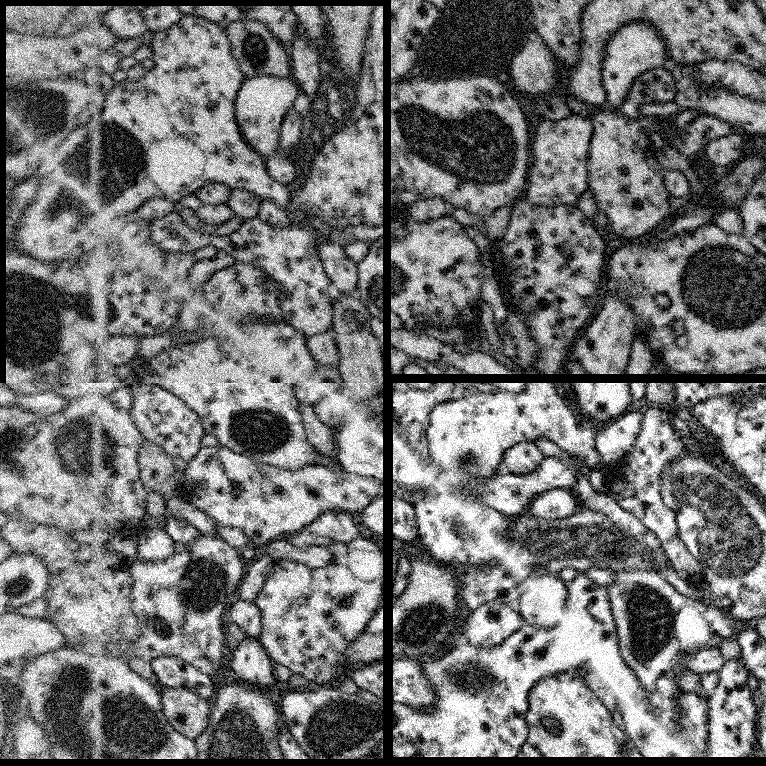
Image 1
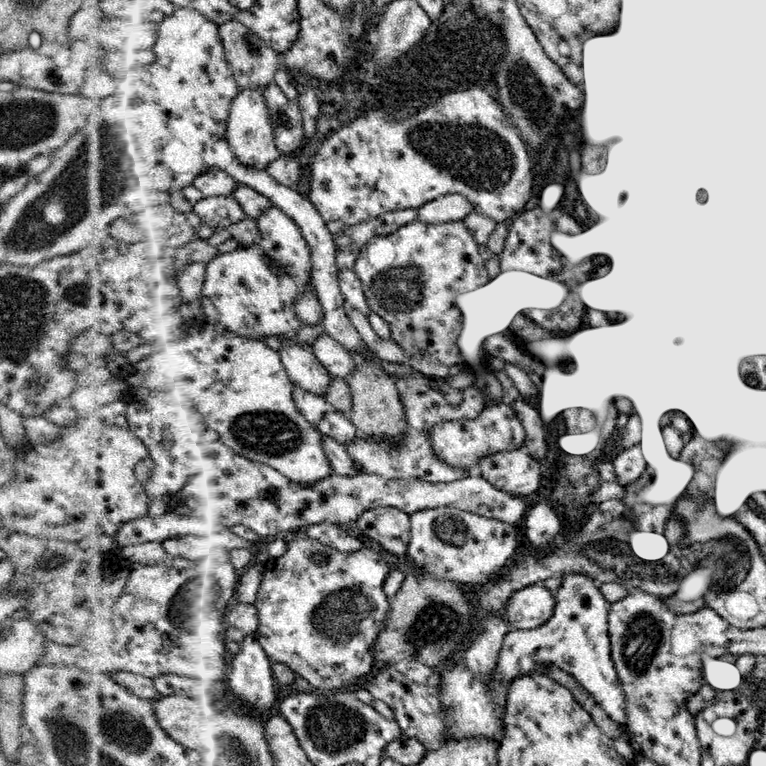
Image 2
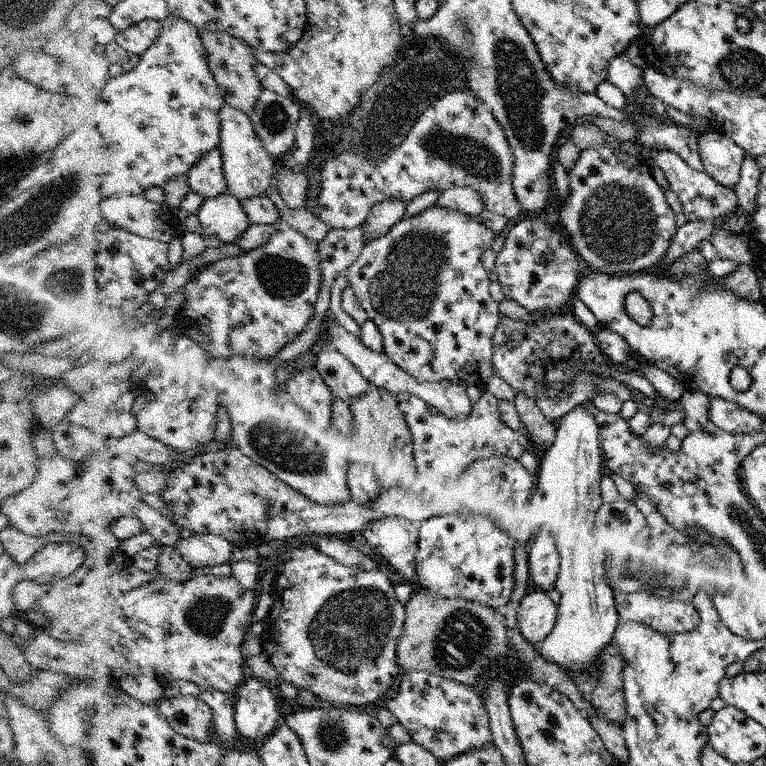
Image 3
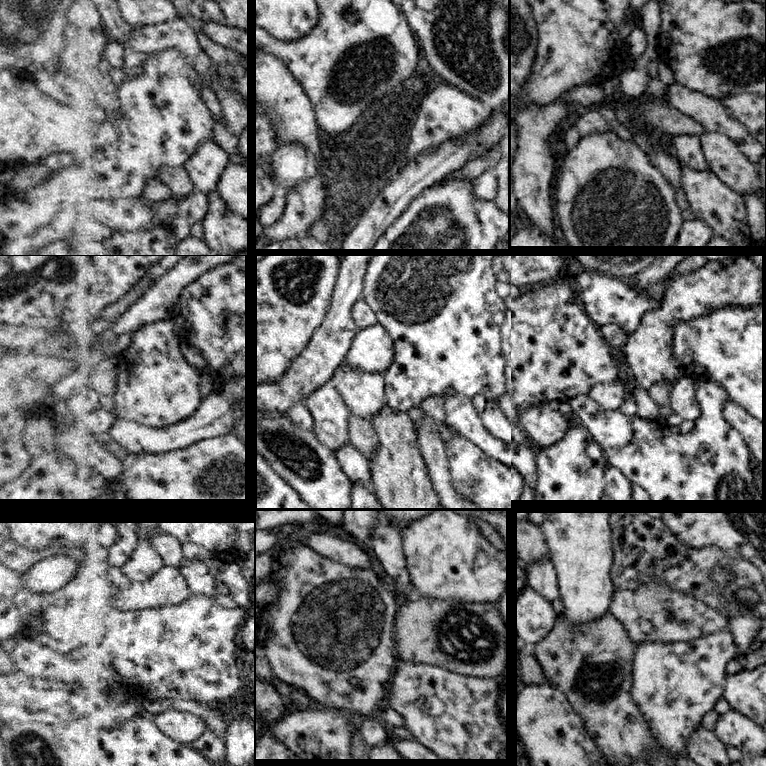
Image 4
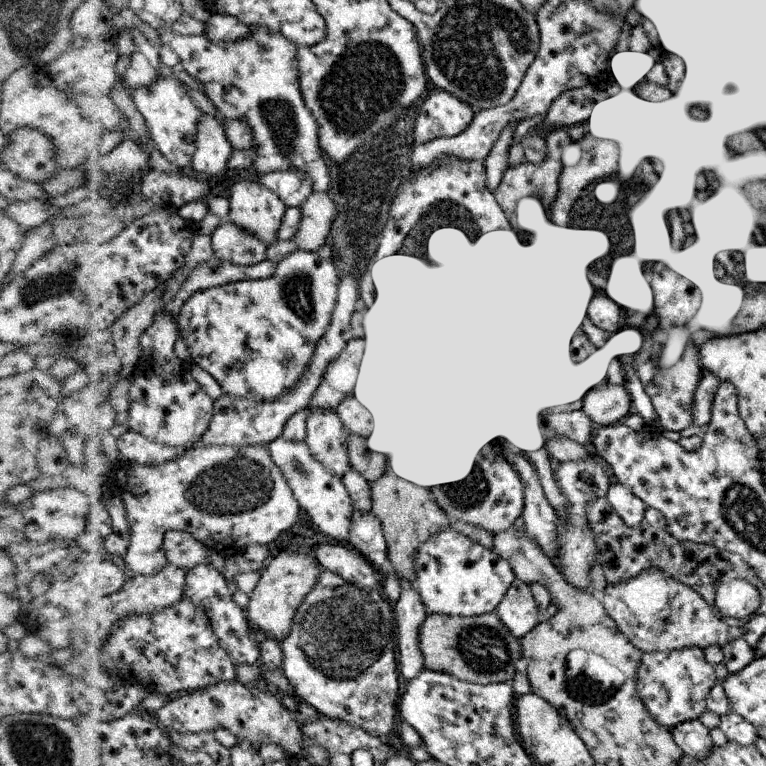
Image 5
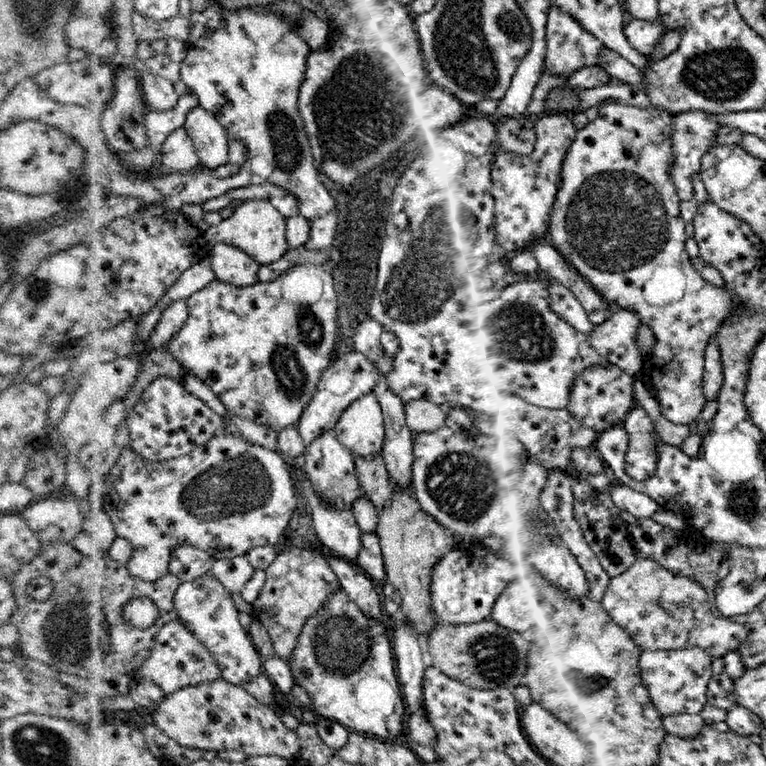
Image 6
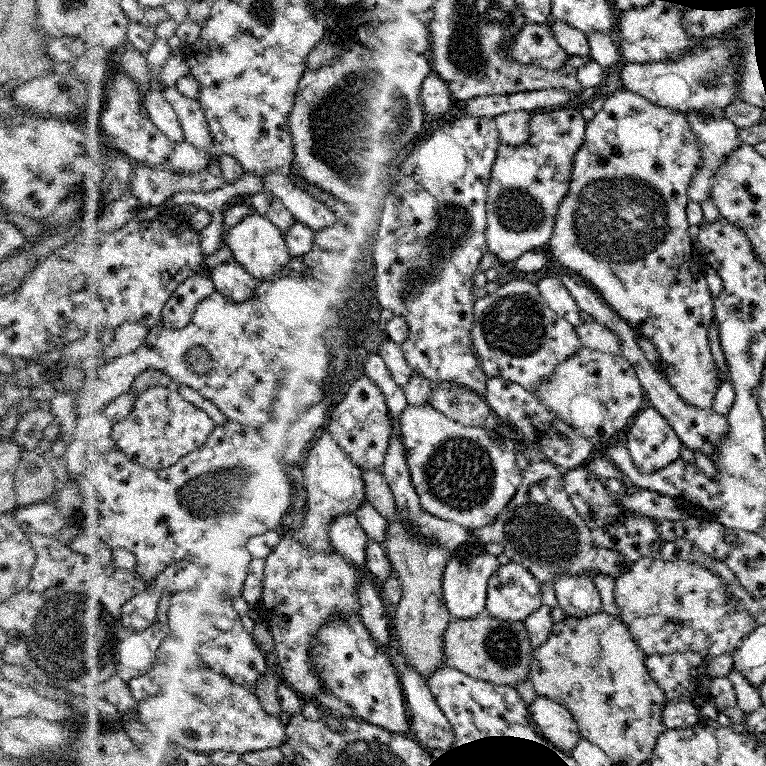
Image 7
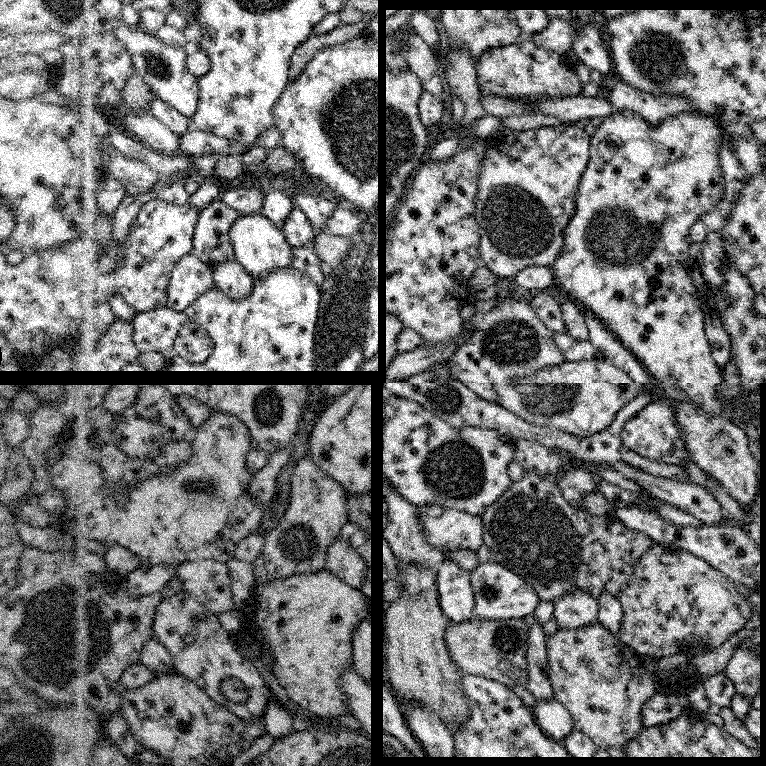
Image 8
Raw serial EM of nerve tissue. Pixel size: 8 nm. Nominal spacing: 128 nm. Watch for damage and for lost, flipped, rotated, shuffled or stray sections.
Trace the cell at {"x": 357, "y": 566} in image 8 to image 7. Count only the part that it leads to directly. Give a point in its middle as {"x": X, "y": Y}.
{"x": 349, "y": 540}

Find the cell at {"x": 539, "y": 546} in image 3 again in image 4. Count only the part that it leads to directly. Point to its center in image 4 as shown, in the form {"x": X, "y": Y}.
{"x": 542, "y": 576}

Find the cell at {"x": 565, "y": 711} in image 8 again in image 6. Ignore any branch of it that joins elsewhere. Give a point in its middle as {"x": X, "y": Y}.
{"x": 555, "y": 741}

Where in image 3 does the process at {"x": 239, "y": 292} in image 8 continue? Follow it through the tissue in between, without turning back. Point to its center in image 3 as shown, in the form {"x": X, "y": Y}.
{"x": 225, "y": 218}

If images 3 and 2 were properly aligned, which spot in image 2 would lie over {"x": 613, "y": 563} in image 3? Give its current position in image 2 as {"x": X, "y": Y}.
{"x": 605, "y": 558}

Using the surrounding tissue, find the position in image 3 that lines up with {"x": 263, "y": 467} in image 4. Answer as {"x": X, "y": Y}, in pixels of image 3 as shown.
{"x": 268, "y": 472}

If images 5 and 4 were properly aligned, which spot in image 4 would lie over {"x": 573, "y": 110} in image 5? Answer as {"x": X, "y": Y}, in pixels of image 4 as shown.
{"x": 571, "y": 100}

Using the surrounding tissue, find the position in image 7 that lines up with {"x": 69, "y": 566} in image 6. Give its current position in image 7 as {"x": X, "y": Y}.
{"x": 66, "y": 568}

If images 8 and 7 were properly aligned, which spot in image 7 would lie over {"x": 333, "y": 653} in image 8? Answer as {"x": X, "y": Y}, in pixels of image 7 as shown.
{"x": 347, "y": 646}

